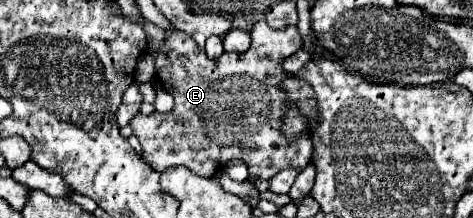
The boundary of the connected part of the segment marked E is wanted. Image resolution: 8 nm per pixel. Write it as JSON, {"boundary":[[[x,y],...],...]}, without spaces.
{"boundary":[[[258,21],[252,27],[250,35],[252,45],[246,53],[222,53],[218,59],[208,59],[204,49],[200,49],[190,35],[178,29],[164,29],[166,39],[162,41],[162,47],[152,53],[152,57],[156,63],[158,83],[162,83],[164,89],[174,97],[174,109],[168,113],[154,111],[152,115],[136,115],[130,121],[130,127],[142,145],[142,159],[150,167],[162,173],[172,165],[184,165],[200,177],[214,177],[214,173],[220,171],[230,159],[242,159],[252,175],[258,175],[260,179],[268,181],[286,167],[304,169],[304,165],[310,163],[312,131],[304,129],[304,133],[298,133],[298,137],[294,139],[288,139],[282,133],[282,125],[288,113],[286,101],[294,101],[298,111],[304,113],[304,117],[310,117],[312,121],[320,117],[318,101],[308,81],[292,77],[282,67],[284,59],[302,49],[302,37],[298,33],[298,27],[294,25],[276,31],[268,27],[266,21]]]}

